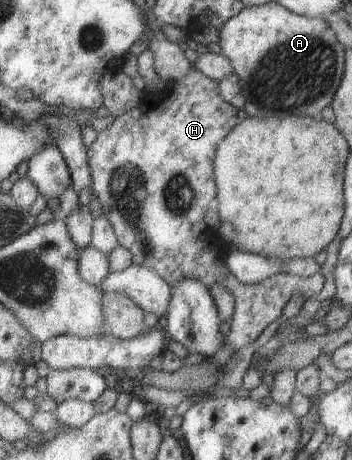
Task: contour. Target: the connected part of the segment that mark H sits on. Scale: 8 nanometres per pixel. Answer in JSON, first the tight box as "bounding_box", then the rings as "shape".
{"bounding_box":[86,68,324,351],"shape":[[[192,68],[183,78],[179,78],[179,80],[168,85],[162,91],[155,91],[150,95],[146,95],[137,106],[133,106],[131,110],[127,110],[127,112],[123,112],[120,116],[115,117],[111,126],[107,126],[105,130],[101,130],[101,132],[97,134],[95,141],[86,151],[93,195],[99,199],[102,214],[109,220],[118,246],[125,248],[125,251],[130,253],[132,264],[151,268],[156,275],[161,276],[161,278],[167,282],[169,287],[177,286],[177,282],[179,282],[181,278],[197,278],[197,280],[201,280],[201,284],[208,290],[213,284],[221,284],[221,286],[225,286],[225,288],[231,292],[234,299],[234,312],[232,313],[229,323],[230,331],[223,338],[223,346],[229,346],[229,348],[232,348],[234,351],[255,341],[271,322],[281,320],[283,306],[285,306],[291,298],[301,298],[301,300],[306,301],[308,298],[311,298],[311,296],[315,296],[315,294],[319,293],[324,283],[323,275],[320,271],[317,271],[313,276],[309,276],[309,278],[278,273],[262,279],[257,283],[242,284],[235,279],[235,276],[227,269],[226,264],[219,260],[219,246],[213,244],[213,242],[215,242],[215,234],[211,234],[211,230],[207,228],[203,218],[205,218],[207,208],[213,206],[211,200],[215,198],[215,182],[213,182],[213,158],[215,155],[215,148],[217,144],[227,136],[229,130],[238,124],[237,111],[237,109],[227,104],[227,102],[222,100],[221,96],[217,94],[217,84],[215,84],[215,81]]]}

